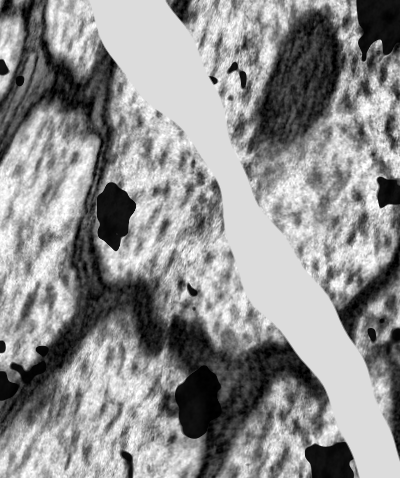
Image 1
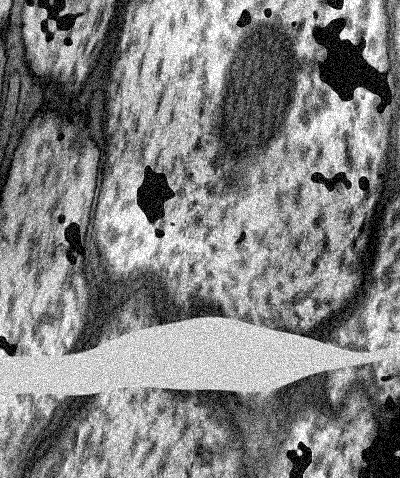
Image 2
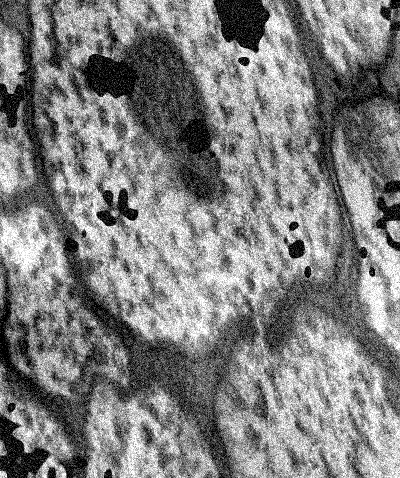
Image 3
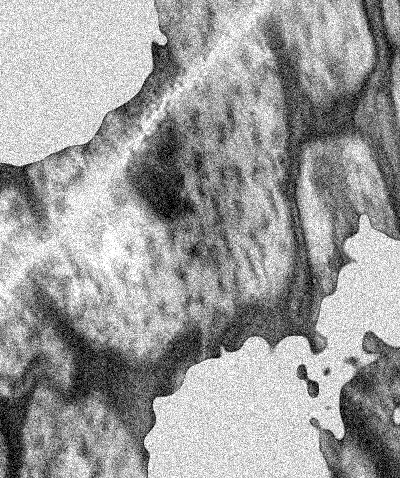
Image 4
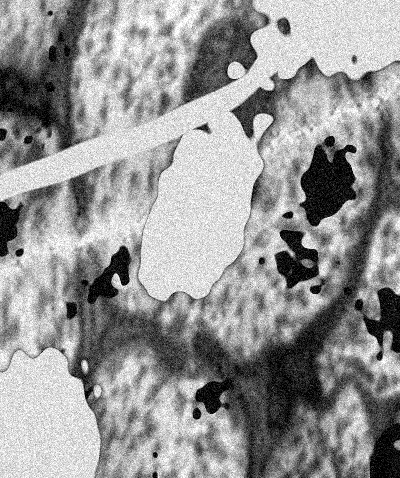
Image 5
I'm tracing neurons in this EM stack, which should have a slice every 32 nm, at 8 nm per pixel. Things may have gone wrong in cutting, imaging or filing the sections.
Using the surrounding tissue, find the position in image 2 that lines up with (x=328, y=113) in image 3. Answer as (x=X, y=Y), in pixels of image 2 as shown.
(x=95, y=118)

